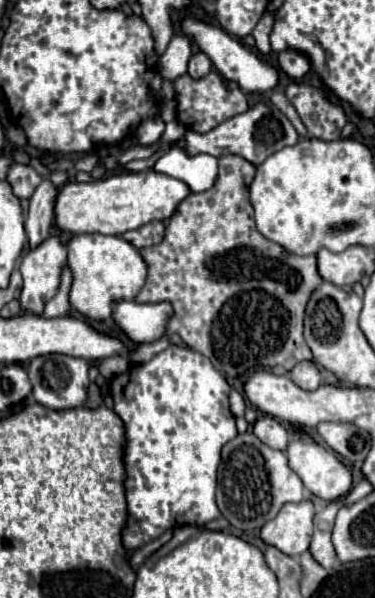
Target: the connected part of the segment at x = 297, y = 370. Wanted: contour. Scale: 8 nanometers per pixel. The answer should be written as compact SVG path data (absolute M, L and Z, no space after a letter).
M299 361L291 371L289 371L289 377L301 387L301 389L317 389L323 381L323 375L321 371L317 369L317 365L313 361Z

